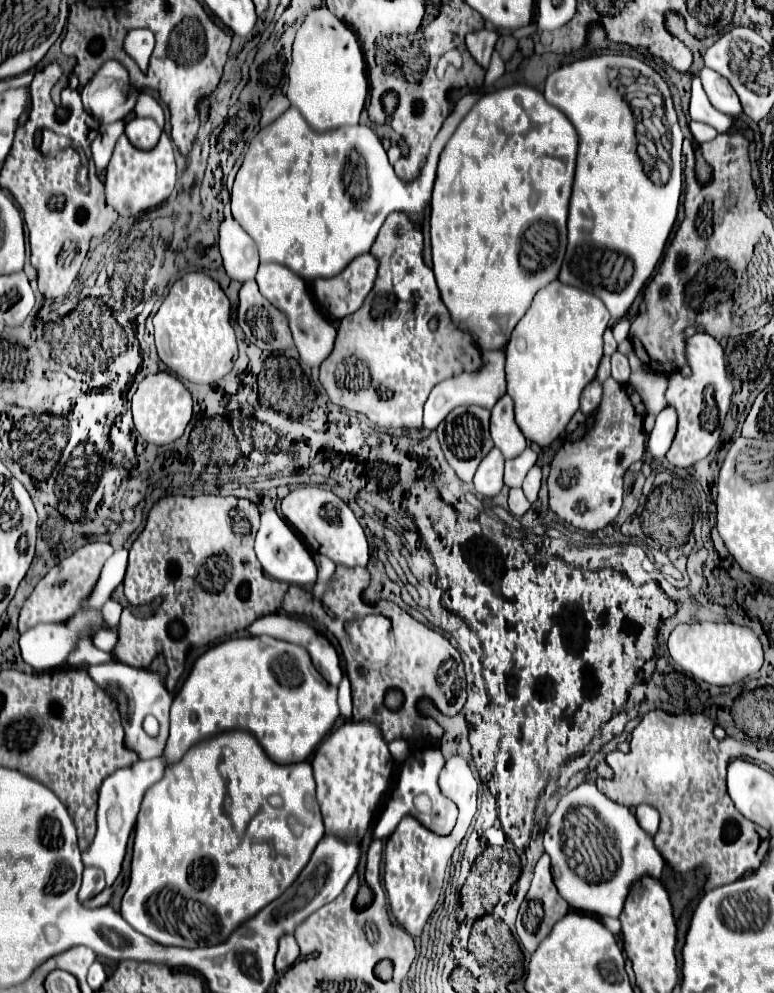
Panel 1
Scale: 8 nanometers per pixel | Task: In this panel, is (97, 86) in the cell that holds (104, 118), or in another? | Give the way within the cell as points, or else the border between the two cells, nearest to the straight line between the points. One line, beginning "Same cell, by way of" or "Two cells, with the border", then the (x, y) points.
Same cell, by way of (90, 95)

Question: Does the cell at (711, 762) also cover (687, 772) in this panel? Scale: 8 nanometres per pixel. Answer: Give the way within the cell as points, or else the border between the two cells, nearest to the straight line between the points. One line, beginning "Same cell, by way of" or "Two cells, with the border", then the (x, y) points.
Same cell, by way of (700, 766)

